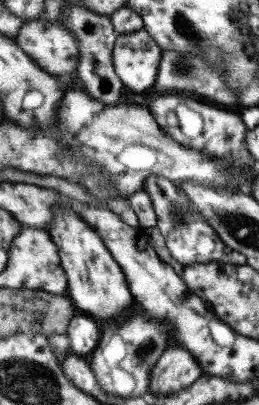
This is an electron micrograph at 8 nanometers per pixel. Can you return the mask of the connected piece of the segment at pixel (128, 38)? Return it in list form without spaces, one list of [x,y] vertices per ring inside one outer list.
[[[143,29],[118,34],[114,39],[111,61],[124,89],[141,93],[154,84],[162,49]]]

